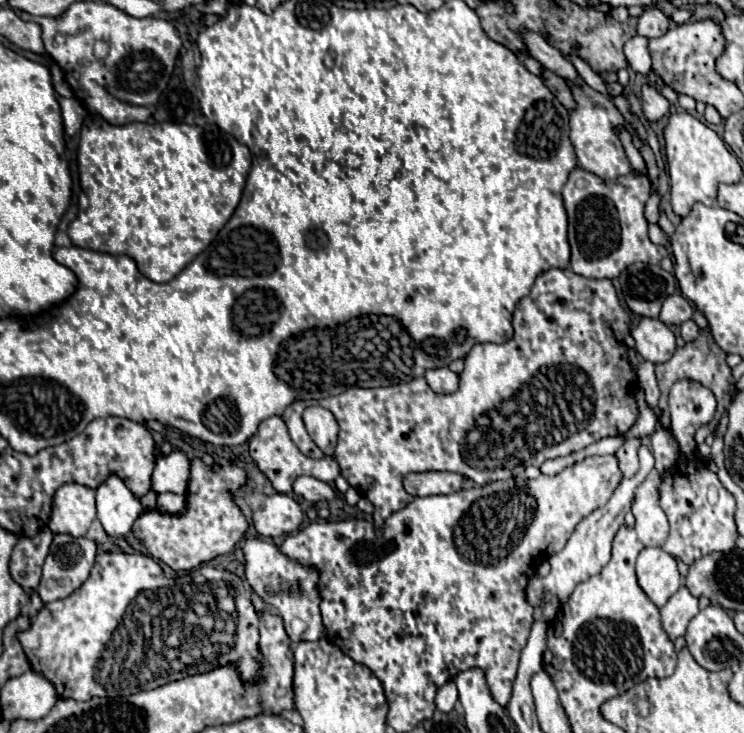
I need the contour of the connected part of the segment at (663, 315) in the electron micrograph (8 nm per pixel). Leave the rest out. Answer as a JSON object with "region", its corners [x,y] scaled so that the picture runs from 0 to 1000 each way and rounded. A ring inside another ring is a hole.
{"region":[[[903,401],[892,409],[890,415],[890,426],[887,426],[887,437],[895,442],[895,445],[914,445],[917,439],[927,437],[930,434],[930,415],[919,407],[919,404],[911,404],[911,401]]]}

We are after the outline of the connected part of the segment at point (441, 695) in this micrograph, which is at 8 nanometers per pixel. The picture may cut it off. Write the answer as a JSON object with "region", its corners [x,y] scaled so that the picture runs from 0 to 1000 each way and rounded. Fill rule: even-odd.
{"region":[[[605,928],[602,933],[597,933],[589,944],[586,944],[586,969],[594,971],[594,974],[602,974],[610,960],[616,958],[616,941],[613,941],[613,933]]]}

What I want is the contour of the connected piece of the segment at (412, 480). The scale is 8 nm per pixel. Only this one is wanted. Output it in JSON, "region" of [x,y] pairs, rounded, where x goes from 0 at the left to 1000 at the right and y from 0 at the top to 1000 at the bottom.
{"region":[[[556,644],[543,649],[543,668],[554,677],[608,674],[621,666],[621,649],[610,644]]]}

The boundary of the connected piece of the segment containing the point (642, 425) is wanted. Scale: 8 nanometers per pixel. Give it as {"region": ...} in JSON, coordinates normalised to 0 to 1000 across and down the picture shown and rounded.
{"region":[[[858,532],[855,538],[855,546],[858,546],[858,557],[860,557],[860,568],[858,568],[858,576],[839,592],[839,600],[847,600],[847,598],[855,598],[855,600],[866,600],[871,595],[879,592],[882,587],[882,576],[884,576],[884,568],[879,559],[874,559],[868,551],[866,551],[866,538],[863,532]]]}

